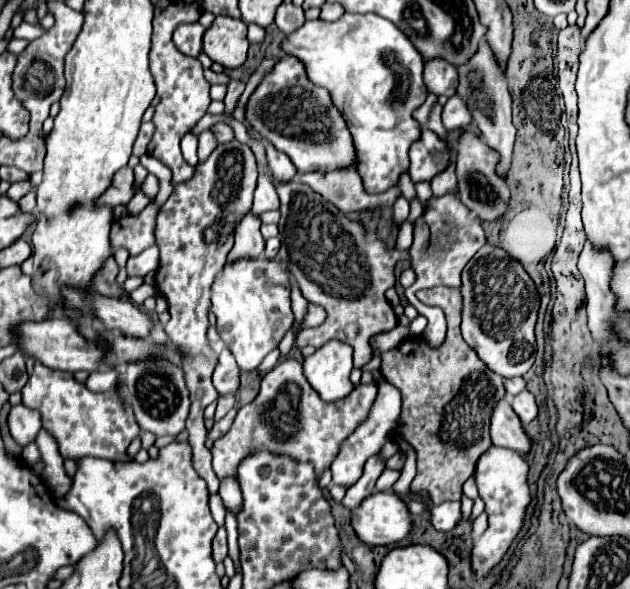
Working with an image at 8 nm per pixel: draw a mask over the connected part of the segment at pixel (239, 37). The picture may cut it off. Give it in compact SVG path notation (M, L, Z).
M216 16L204 32L204 52L224 68L238 68L246 62L246 24L236 18Z

